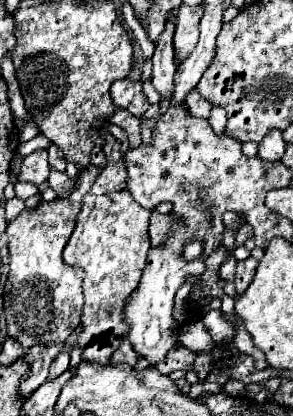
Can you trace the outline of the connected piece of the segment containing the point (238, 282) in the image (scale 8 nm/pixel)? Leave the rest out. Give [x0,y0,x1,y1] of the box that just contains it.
[233,257,257,297]

